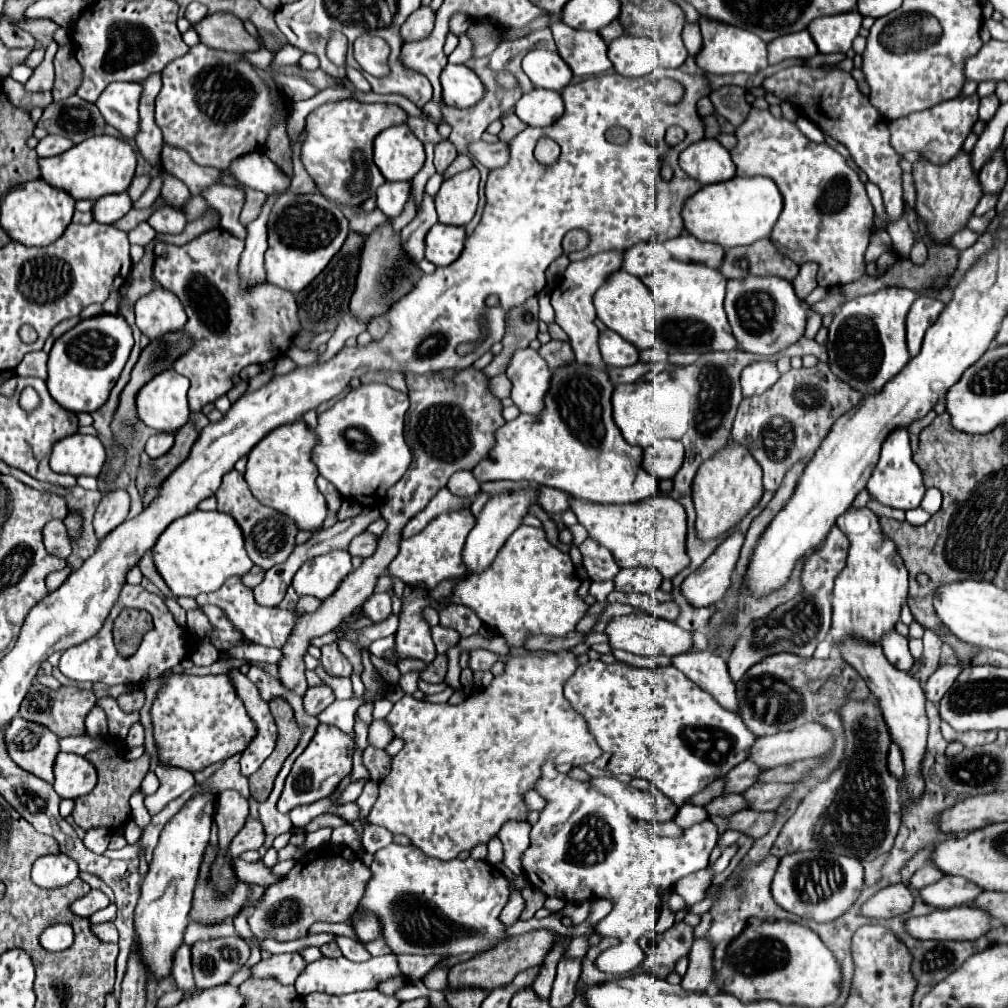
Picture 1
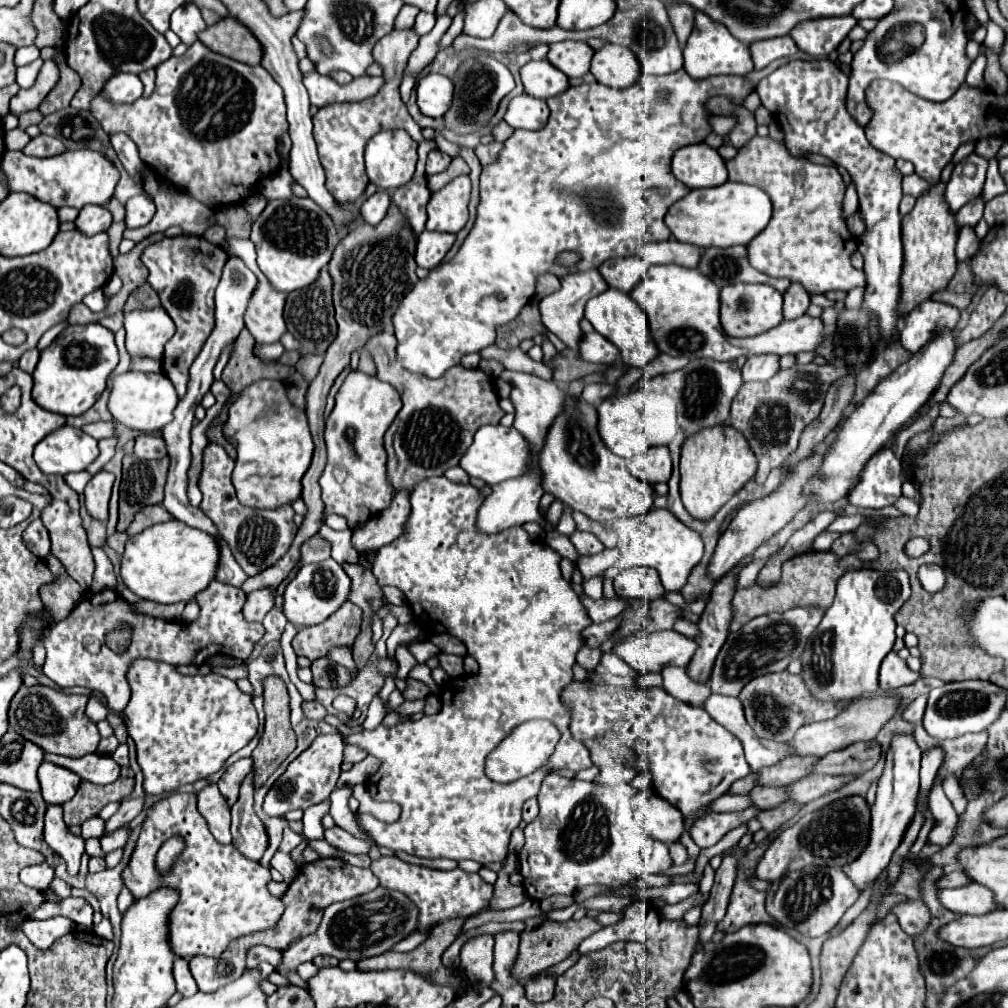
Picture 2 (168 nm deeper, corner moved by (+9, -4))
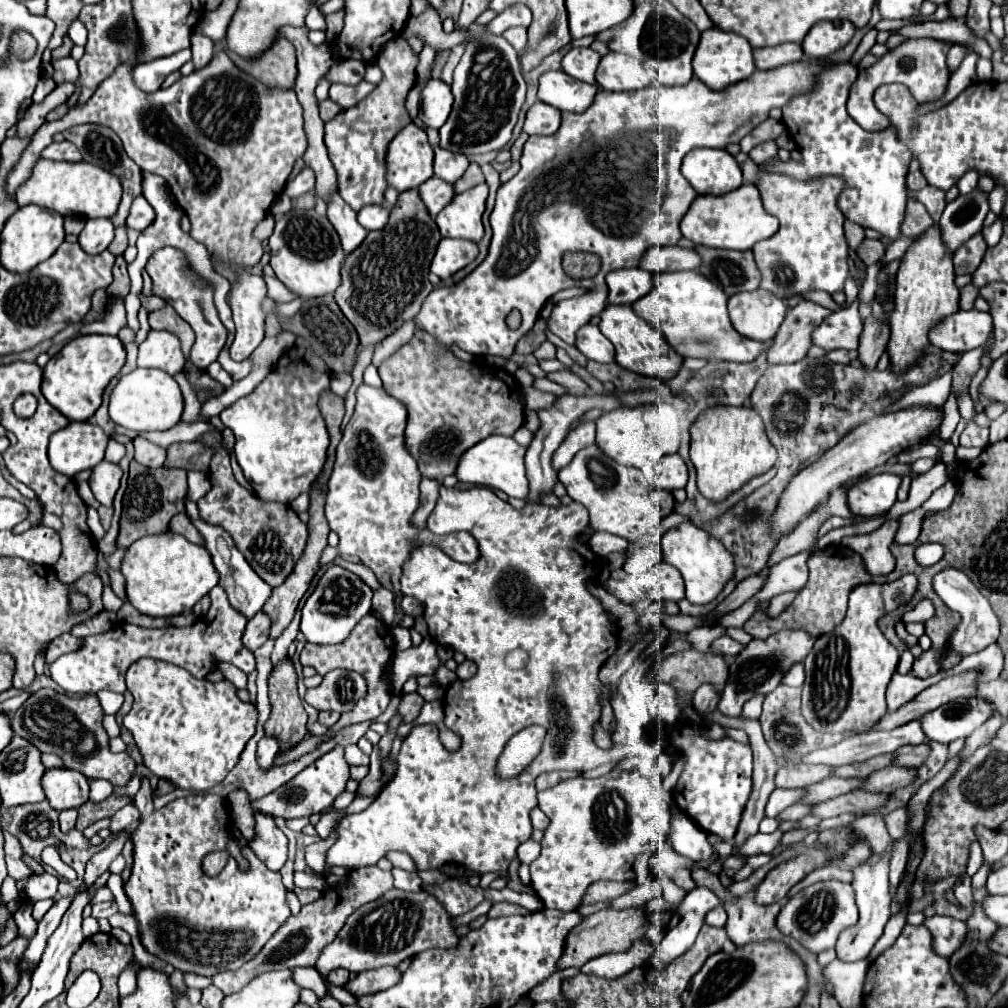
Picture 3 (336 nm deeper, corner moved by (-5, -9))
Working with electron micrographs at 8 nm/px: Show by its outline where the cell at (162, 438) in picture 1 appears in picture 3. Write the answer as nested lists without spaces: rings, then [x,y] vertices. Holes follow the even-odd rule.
[[[144,436],[134,438],[134,460],[146,468],[160,468],[166,460],[166,450],[158,444],[146,440]]]

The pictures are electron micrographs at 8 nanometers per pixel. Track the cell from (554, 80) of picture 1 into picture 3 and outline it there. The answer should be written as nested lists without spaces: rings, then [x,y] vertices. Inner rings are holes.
[[[558,70],[542,74],[538,98],[562,112],[582,112],[590,106],[590,102],[594,102],[596,92],[598,86],[578,82]]]

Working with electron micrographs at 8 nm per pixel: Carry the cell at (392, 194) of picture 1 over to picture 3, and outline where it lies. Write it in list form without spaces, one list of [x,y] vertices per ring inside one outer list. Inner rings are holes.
[[[364,206],[362,210],[358,210],[358,222],[366,228],[366,230],[382,230],[388,222],[388,208],[384,206]]]

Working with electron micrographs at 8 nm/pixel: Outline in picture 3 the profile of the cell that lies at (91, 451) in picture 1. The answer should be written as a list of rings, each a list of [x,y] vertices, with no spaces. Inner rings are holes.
[[[70,422],[50,436],[48,460],[56,472],[74,476],[104,460],[108,440],[110,438],[96,424]]]

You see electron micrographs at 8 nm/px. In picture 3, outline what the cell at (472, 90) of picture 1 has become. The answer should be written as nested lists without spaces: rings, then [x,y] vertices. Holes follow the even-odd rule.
[[[428,80],[426,86],[420,92],[420,114],[418,118],[428,128],[438,128],[442,122],[446,122],[450,114],[450,106],[454,102],[454,96],[450,94],[450,86],[442,80]]]

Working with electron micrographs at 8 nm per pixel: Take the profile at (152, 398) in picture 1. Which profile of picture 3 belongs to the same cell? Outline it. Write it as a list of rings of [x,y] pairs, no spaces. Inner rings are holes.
[[[136,368],[134,372],[122,376],[110,394],[110,406],[108,406],[110,418],[116,424],[134,432],[168,430],[180,422],[182,410],[184,400],[180,386],[170,374],[154,368]]]

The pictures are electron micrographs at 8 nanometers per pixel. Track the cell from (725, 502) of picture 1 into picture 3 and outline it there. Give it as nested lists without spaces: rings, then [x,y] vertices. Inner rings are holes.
[[[746,406],[706,408],[690,426],[690,460],[698,472],[698,488],[706,498],[724,500],[754,476],[764,474],[776,462],[776,448],[770,444],[762,418]]]

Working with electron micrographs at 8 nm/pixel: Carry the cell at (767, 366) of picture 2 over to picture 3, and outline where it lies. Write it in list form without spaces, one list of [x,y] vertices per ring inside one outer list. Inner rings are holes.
[[[802,300],[798,306],[788,310],[786,320],[778,328],[768,350],[768,362],[790,364],[802,360],[812,346],[814,328],[818,328],[828,314],[832,314],[832,310],[808,300]]]

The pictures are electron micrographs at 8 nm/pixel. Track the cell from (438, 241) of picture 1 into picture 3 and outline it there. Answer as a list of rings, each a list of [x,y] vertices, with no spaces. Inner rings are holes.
[[[442,238],[438,244],[438,250],[434,254],[430,270],[446,280],[464,266],[468,266],[478,256],[478,246],[470,240],[454,240],[454,238]]]

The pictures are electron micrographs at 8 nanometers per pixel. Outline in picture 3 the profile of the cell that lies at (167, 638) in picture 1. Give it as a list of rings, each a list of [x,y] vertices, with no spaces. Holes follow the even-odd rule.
[[[220,586],[210,590],[210,599],[211,606],[208,613],[188,628],[168,626],[168,628],[150,630],[120,622],[118,628],[112,628],[104,634],[88,636],[84,638],[84,646],[78,652],[70,652],[54,660],[48,666],[48,674],[66,692],[78,692],[78,694],[94,694],[98,690],[112,690],[124,694],[126,692],[124,674],[128,666],[146,656],[186,668],[194,678],[204,678],[214,668],[214,660],[230,662],[238,666],[242,672],[250,674],[256,668],[256,660],[254,654],[242,646],[242,630],[248,620],[230,610],[226,592]]]

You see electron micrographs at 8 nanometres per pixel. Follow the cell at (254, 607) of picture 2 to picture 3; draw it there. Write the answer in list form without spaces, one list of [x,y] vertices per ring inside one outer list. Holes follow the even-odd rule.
[[[256,614],[246,624],[246,630],[244,630],[244,636],[242,636],[242,644],[250,652],[254,652],[256,648],[260,648],[268,640],[268,630],[270,630],[270,620],[266,618],[266,614]]]

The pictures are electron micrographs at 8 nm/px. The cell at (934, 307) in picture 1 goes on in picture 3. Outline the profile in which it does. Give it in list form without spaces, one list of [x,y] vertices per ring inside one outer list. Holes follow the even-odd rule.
[[[972,308],[972,310],[958,310],[956,314],[944,318],[930,332],[930,340],[940,350],[962,354],[972,348],[984,346],[990,334],[992,334],[990,314]]]

